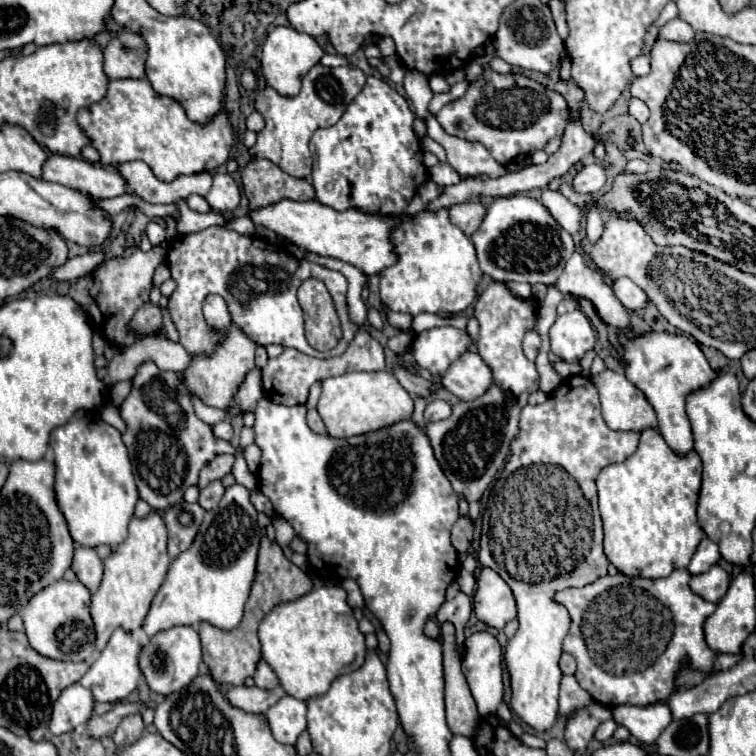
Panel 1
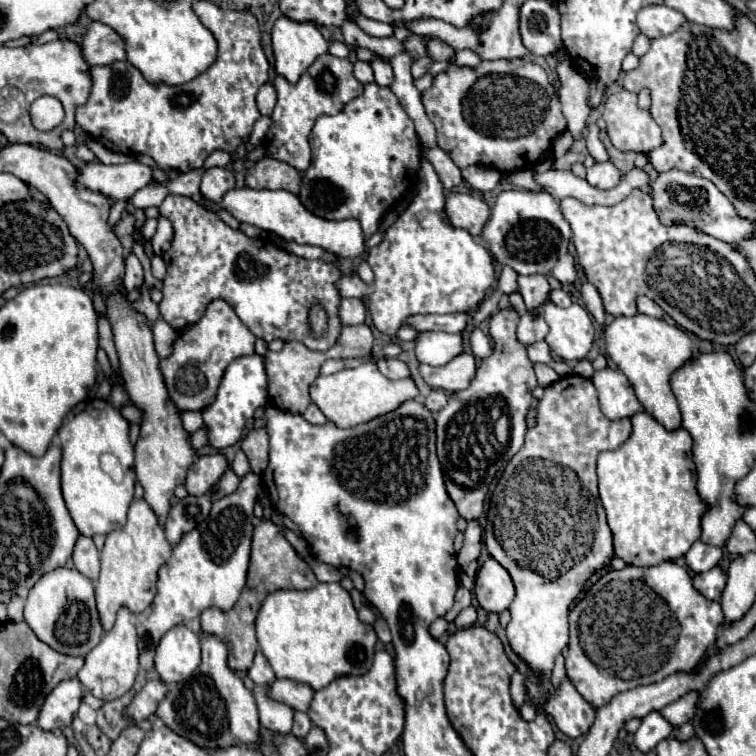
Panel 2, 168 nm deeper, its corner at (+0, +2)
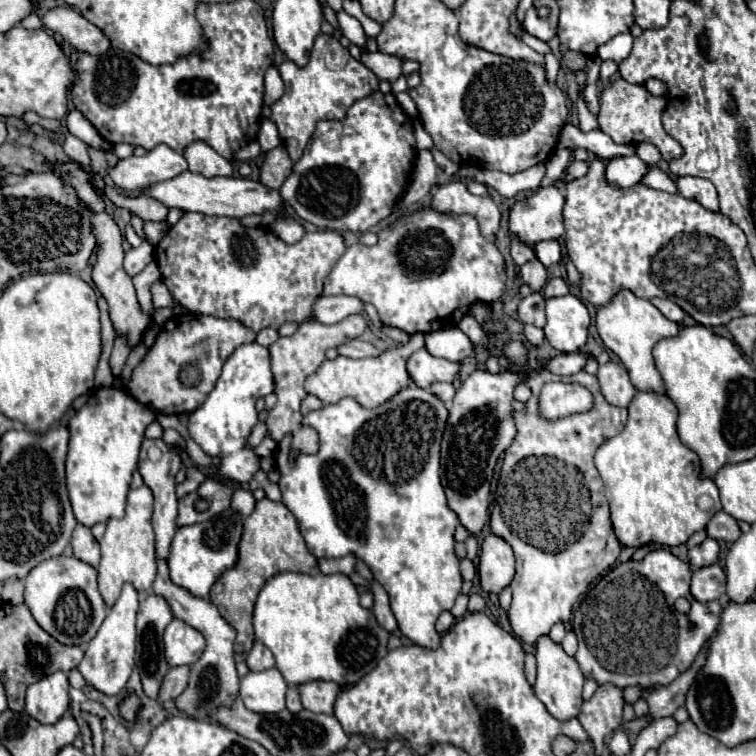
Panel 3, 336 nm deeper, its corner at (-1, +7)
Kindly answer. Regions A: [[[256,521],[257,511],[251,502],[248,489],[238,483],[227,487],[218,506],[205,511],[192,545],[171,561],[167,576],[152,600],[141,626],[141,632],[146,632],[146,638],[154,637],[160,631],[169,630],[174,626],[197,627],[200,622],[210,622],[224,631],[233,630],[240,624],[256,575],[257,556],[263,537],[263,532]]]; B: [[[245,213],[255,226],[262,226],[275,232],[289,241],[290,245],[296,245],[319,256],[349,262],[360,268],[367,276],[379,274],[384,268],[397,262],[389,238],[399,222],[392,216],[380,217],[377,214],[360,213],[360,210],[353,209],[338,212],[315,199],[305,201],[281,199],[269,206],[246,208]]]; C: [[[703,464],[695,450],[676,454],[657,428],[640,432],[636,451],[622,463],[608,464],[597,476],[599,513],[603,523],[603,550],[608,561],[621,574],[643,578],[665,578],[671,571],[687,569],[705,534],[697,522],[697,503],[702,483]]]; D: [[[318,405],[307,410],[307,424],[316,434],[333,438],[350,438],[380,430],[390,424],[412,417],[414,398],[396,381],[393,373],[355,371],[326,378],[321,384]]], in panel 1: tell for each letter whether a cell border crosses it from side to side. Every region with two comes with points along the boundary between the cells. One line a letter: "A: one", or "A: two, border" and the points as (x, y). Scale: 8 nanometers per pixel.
A: one
B: one
C: one
D: two, border (316, 407), (322, 421), (327, 434)

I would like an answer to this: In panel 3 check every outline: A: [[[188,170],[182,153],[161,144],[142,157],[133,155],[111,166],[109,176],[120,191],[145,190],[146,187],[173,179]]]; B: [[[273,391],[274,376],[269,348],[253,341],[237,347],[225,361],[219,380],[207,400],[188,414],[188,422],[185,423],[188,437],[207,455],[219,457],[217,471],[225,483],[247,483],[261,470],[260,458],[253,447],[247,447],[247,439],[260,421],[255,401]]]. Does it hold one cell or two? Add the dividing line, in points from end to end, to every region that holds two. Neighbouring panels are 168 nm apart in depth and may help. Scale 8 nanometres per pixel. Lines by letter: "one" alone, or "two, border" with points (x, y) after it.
A: one
B: one

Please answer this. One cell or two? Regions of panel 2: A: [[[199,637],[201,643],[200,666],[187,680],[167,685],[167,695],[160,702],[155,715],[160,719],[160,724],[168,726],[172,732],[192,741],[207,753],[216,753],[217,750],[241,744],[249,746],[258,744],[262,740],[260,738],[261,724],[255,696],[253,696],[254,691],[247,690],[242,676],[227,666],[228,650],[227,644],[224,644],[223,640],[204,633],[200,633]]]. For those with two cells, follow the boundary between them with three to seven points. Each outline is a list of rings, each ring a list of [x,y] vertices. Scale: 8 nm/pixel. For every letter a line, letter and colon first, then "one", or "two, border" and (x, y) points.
A: one

